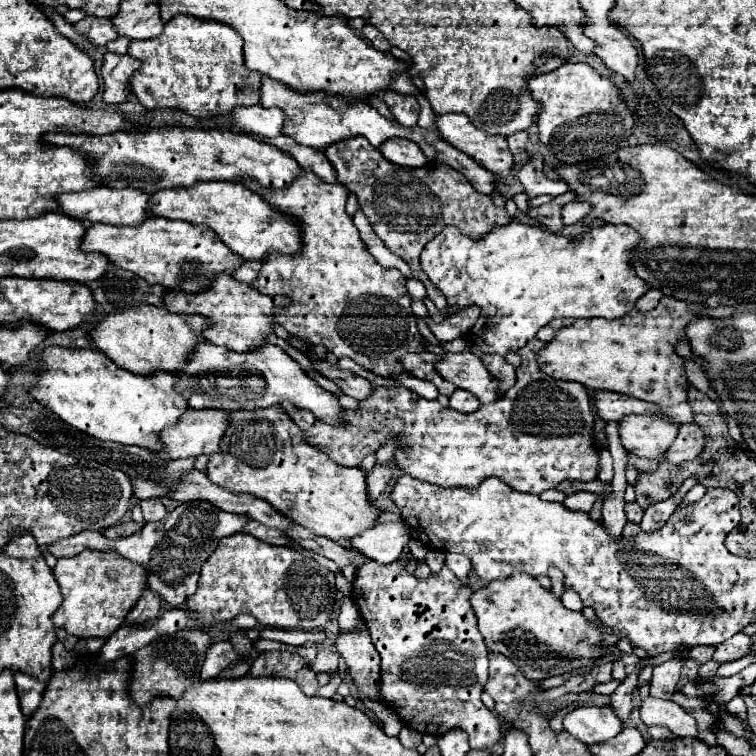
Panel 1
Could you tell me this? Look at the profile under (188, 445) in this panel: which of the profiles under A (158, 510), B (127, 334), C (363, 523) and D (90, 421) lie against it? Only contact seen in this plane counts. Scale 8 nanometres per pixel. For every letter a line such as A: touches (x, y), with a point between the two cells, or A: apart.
A: apart
B: apart
C: touches (223, 435)
D: touches (170, 426)

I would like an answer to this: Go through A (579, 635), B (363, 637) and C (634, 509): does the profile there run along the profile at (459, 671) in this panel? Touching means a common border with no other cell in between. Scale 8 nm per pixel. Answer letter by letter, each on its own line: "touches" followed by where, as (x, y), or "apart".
A: touches (477, 623)
B: touches (380, 663)
C: apart

